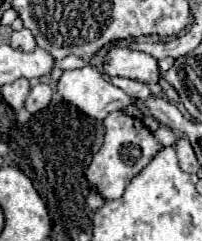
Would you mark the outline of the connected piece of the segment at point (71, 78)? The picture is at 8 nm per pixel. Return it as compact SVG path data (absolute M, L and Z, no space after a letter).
M95 65L63 71L57 91L61 97L93 119L105 119L117 109L135 105L135 99L115 87Z

